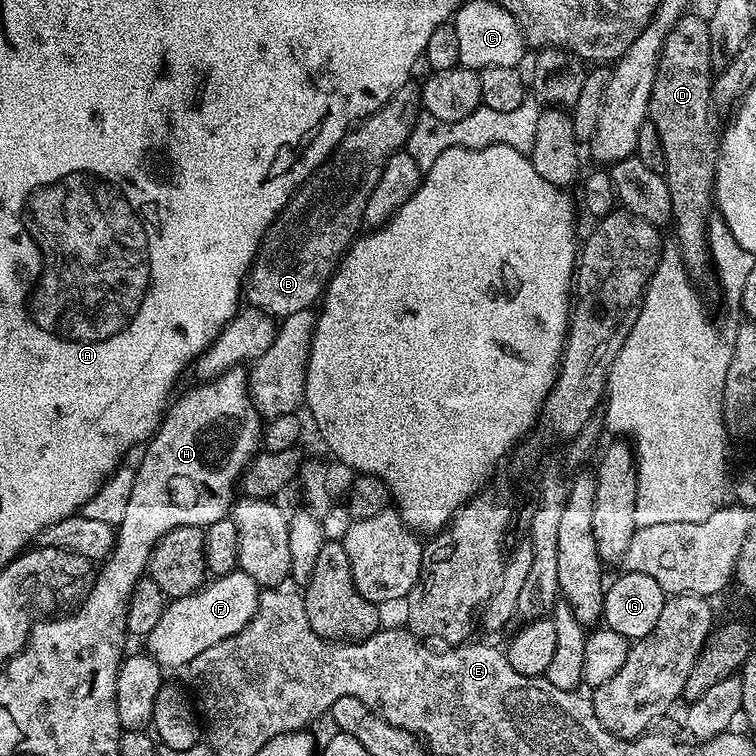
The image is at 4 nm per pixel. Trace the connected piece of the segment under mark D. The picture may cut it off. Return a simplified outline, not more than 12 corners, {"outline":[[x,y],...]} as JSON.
{"outline":[[703,15],[666,34],[648,103],[674,244],[710,264],[718,136]]}

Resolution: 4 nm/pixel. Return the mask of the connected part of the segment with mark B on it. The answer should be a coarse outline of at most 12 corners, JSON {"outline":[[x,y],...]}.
{"outline":[[403,84],[266,230],[242,289],[312,308],[421,115]]}

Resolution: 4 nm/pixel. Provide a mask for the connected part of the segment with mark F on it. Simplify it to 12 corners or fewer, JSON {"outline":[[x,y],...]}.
{"outline":[[237,570],[165,603],[146,638],[183,669],[246,627],[262,588]]}

